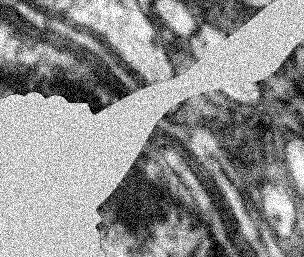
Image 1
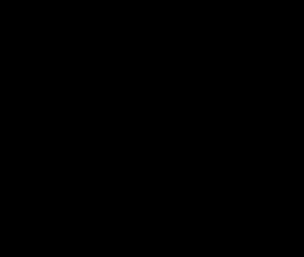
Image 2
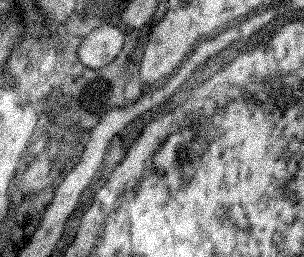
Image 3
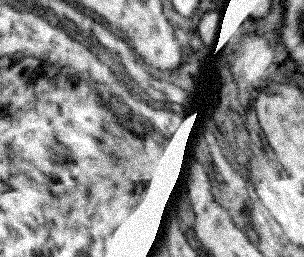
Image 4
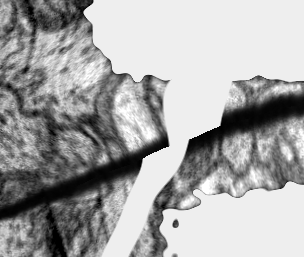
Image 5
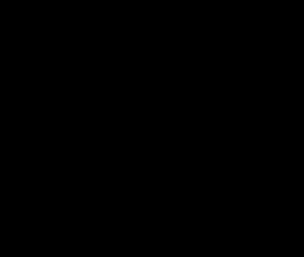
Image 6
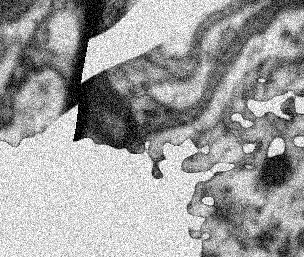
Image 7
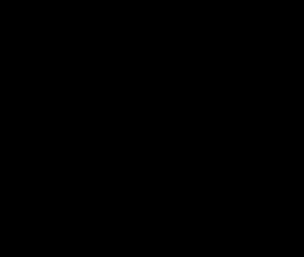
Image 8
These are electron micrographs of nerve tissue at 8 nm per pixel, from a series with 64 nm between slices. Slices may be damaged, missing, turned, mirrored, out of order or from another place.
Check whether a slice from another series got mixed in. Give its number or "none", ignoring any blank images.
5

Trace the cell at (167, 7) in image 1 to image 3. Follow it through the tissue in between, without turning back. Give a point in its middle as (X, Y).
(141, 9)

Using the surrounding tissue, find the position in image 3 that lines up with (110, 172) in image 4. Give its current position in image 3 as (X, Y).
(234, 171)

